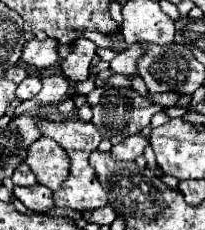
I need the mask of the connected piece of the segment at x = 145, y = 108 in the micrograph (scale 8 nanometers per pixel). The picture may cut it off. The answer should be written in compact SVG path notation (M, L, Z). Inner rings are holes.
M122 87L102 97L100 105L92 109L92 123L100 131L102 139L116 145L126 137L140 133L150 123L150 117L160 109L162 105L152 103L130 87Z

